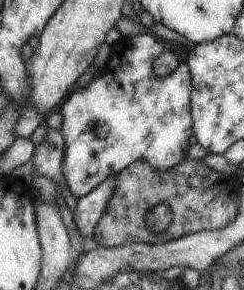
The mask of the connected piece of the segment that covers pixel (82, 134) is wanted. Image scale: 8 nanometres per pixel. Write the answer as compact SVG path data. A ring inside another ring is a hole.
M142 30L135 36L121 38L112 46L110 58L101 75L86 88L68 94L58 111L63 117L60 130L64 138L62 172L67 187L78 199L88 195L109 176L123 171L136 160L148 160L157 170L165 172L181 164L185 150L191 146L191 75L182 58L177 68L161 78L153 74L153 62L163 52L177 46L177 41L162 40L151 32Z

